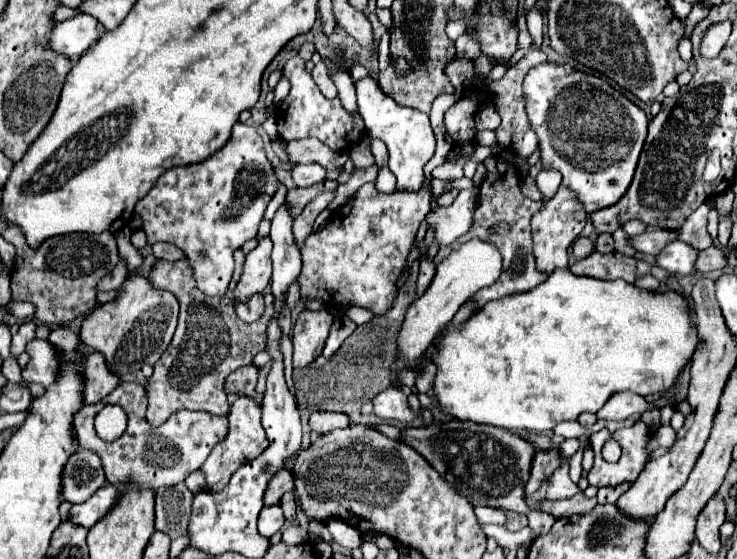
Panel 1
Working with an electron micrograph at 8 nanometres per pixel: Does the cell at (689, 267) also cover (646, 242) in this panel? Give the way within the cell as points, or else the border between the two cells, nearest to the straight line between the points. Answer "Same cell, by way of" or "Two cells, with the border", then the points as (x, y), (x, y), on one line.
Two cells, with the border (656, 256), (659, 255), (659, 253), (663, 251), (663, 249), (667, 247), (669, 243), (678, 240)

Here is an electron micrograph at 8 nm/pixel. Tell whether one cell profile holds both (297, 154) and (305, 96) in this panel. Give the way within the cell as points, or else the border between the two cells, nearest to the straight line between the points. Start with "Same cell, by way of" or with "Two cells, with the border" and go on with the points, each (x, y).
Two cells, with the border (278, 137), (286, 141), (317, 138), (321, 143), (325, 143), (332, 152), (338, 154), (340, 152), (348, 152)

